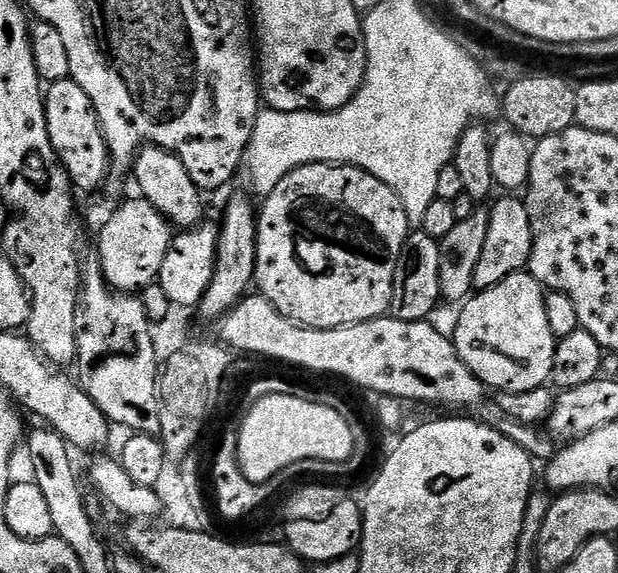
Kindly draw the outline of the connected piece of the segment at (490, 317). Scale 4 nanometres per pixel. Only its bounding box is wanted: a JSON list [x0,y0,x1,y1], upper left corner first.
[452,271,555,393]

